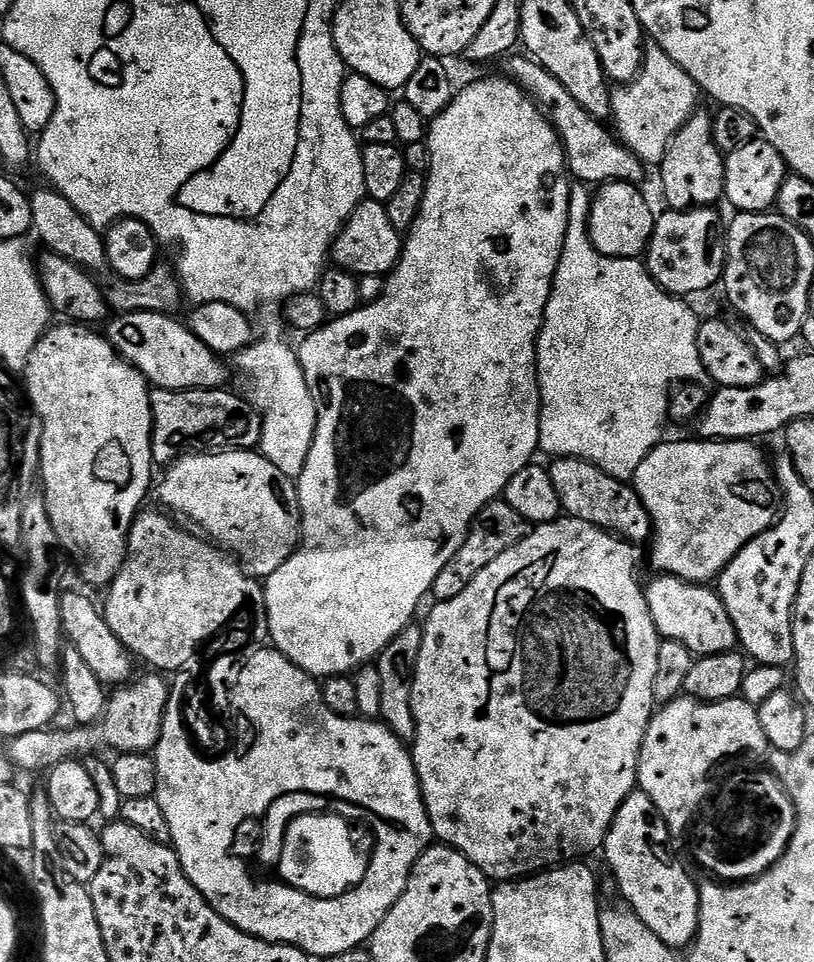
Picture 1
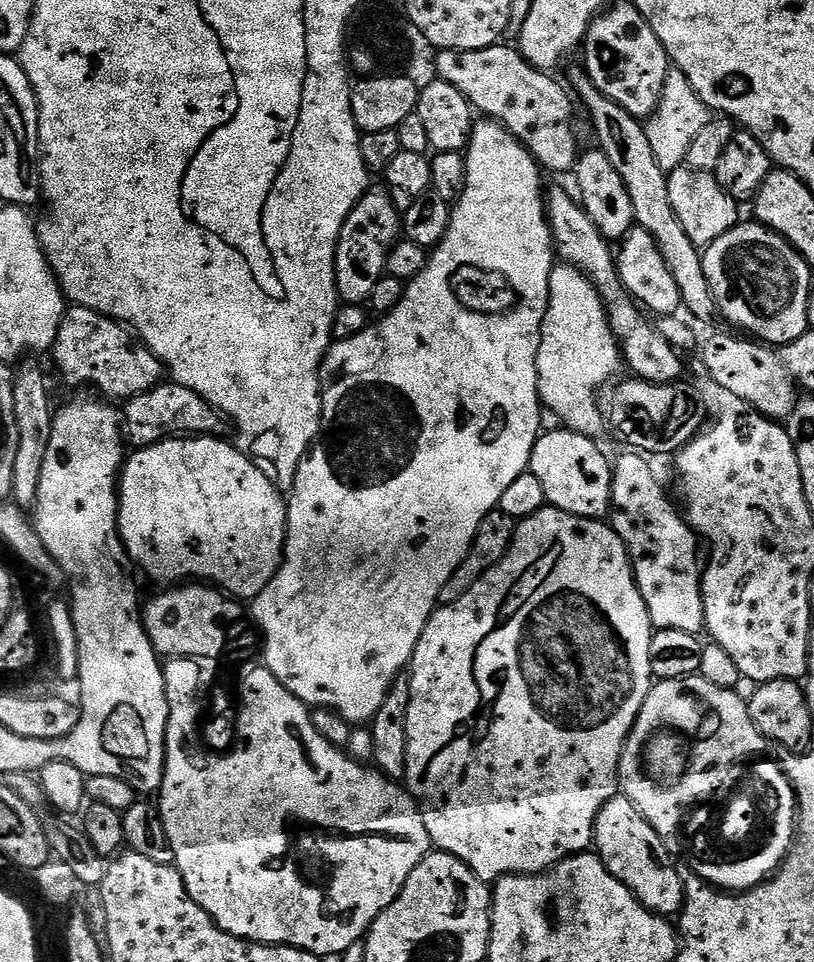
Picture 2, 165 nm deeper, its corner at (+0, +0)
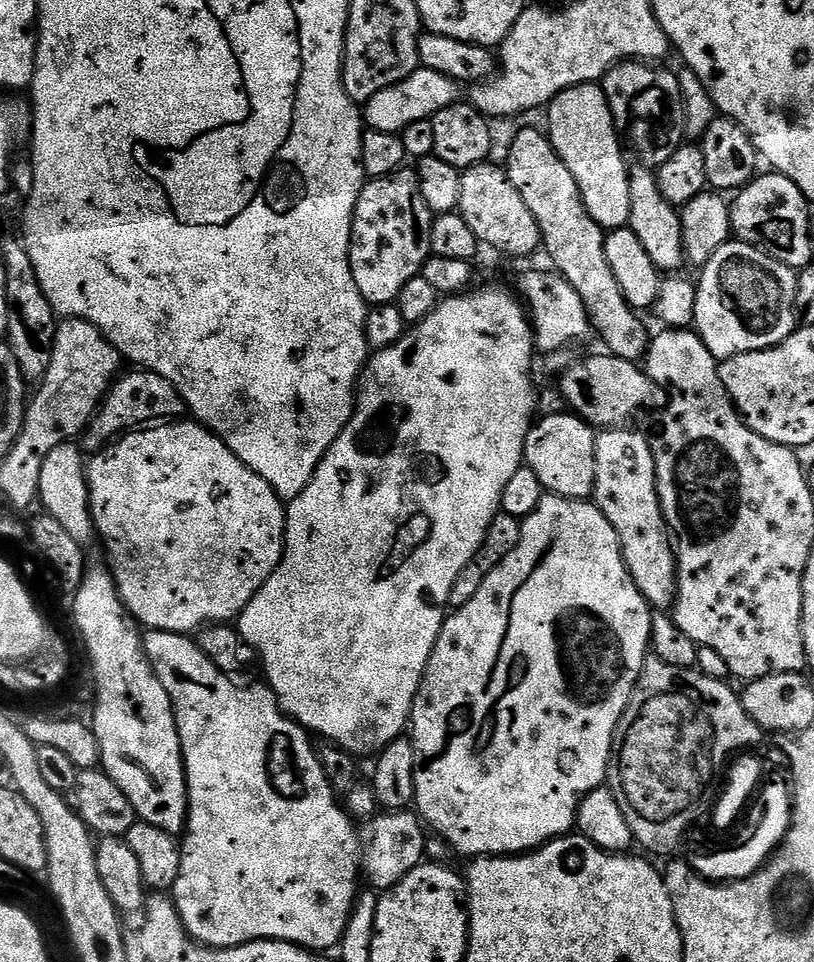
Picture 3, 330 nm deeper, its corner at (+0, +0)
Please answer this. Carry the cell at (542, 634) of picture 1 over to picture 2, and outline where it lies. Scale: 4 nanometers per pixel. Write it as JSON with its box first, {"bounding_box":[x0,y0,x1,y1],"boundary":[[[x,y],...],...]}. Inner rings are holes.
{"bounding_box":[404,506,654,882],"boundary":[[[551,506],[539,508],[534,515],[519,521],[516,526],[516,536],[512,539],[508,552],[482,578],[478,578],[478,582],[474,582],[474,586],[470,586],[470,590],[466,590],[466,594],[462,594],[462,598],[458,598],[458,602],[437,607],[436,611],[432,613],[432,617],[426,622],[426,630],[422,630],[422,638],[418,638],[418,646],[412,655],[410,665],[412,676],[407,677],[410,686],[410,706],[406,714],[408,741],[406,742],[404,780],[408,791],[412,794],[412,799],[420,806],[420,813],[426,822],[426,834],[430,834],[433,845],[439,851],[449,852],[454,858],[458,858],[479,880],[485,882],[495,882],[504,876],[535,876],[538,872],[547,872],[555,864],[561,864],[567,856],[578,856],[581,852],[589,851],[594,844],[598,814],[602,810],[602,806],[606,806],[606,802],[610,802],[610,798],[617,795],[618,792],[620,755],[624,749],[624,743],[642,710],[642,702],[646,702],[654,683],[650,666],[650,642],[653,631],[652,619],[646,610],[646,602],[636,585],[636,573],[632,571],[632,559],[628,557],[628,547],[622,542],[619,534],[613,530],[611,523],[566,514]]]}

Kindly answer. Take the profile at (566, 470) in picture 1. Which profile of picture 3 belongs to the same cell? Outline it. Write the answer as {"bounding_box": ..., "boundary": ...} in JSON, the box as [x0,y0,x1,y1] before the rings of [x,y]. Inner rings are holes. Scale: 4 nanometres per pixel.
{"bounding_box":[524,414,596,500],"boundary":[[[575,414],[537,419],[524,443],[524,464],[542,482],[545,493],[588,500],[596,491],[596,437],[592,425]]]}

